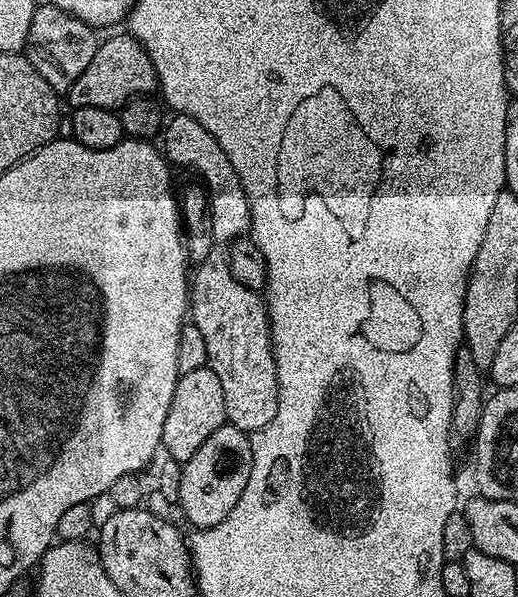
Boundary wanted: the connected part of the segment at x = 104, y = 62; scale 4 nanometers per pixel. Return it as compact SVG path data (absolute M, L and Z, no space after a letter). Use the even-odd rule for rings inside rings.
M129 34L123 36L110 36L101 41L92 54L92 62L72 82L68 99L71 109L84 106L100 106L101 108L121 109L127 100L133 100L135 96L150 96L158 87L158 75L144 50L144 46Z

